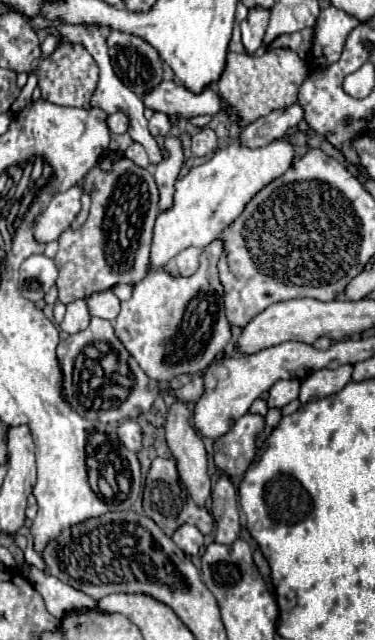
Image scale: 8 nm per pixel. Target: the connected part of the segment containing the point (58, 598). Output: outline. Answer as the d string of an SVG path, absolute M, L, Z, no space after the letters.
M27 561L17 563L17 569L23 571L35 587L39 587L39 593L45 599L47 611L51 615L55 615L57 619L65 617L65 613L69 613L69 611L93 611L93 609L97 609L97 601L93 601L93 597L81 593L79 589L73 589L71 585L59 581L53 575L43 573L41 569L29 565Z

